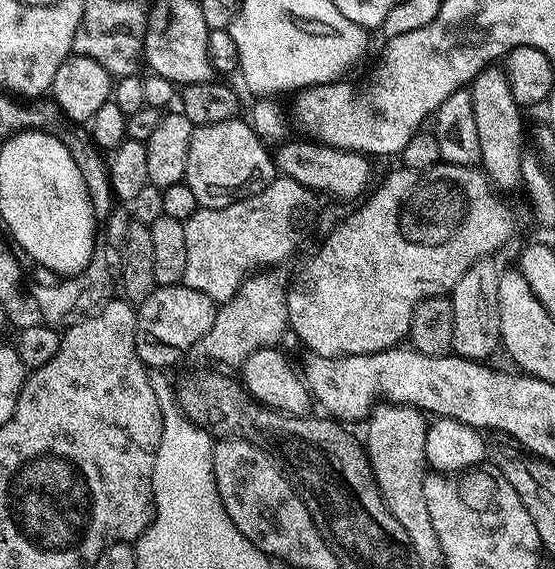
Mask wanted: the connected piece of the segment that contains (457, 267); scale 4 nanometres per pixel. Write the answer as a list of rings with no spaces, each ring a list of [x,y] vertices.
[[[441,163],[435,165],[432,169],[405,169],[403,167],[398,167],[393,173],[387,174],[383,178],[384,182],[377,187],[376,190],[373,188],[371,192],[367,194],[368,202],[365,205],[360,205],[328,238],[324,241],[324,246],[317,251],[312,257],[312,262],[308,265],[308,270],[300,277],[300,282],[293,284],[288,290],[288,324],[290,326],[291,332],[294,334],[296,332],[296,337],[301,341],[302,344],[308,348],[307,352],[309,354],[317,353],[323,357],[345,357],[346,355],[366,355],[367,353],[380,353],[383,349],[395,349],[407,338],[408,332],[410,331],[410,319],[414,315],[414,307],[418,307],[418,303],[422,303],[422,299],[427,297],[442,297],[451,294],[453,287],[458,283],[458,279],[462,279],[462,275],[466,275],[466,271],[470,268],[475,261],[485,255],[495,254],[495,249],[500,249],[508,240],[512,237],[512,213],[499,201],[496,196],[498,196],[497,190],[493,188],[487,177],[484,176],[483,172],[479,168],[470,165],[449,165],[447,163]]]

